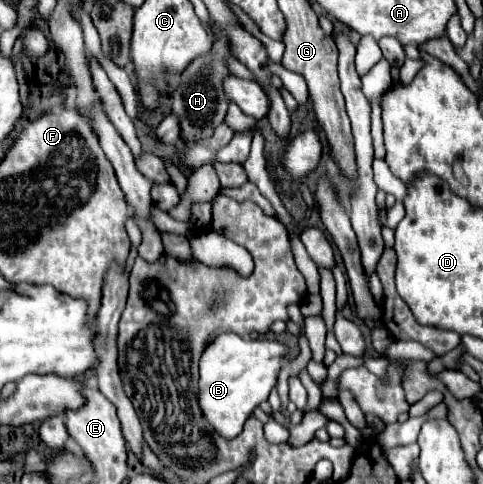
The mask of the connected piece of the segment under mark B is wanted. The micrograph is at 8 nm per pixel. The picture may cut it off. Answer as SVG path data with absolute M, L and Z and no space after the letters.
M222 333L204 349L200 359L198 407L220 437L234 439L252 411L268 399L286 353L288 347L278 341L244 339L236 333Z

